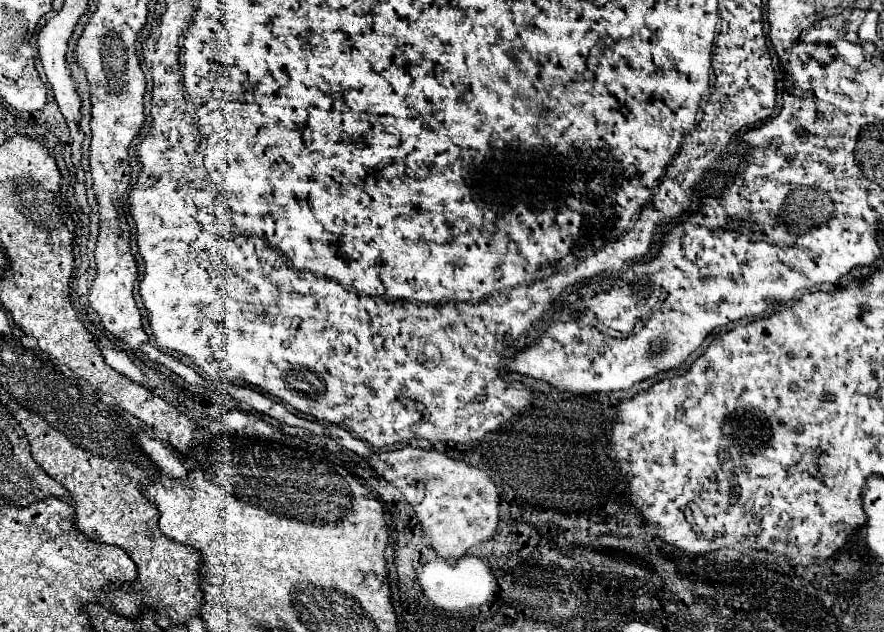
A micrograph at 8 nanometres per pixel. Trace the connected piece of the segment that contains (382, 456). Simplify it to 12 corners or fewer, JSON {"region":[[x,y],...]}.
{"region":[[359,439],[421,523],[423,543],[459,559],[493,537],[499,495],[483,469]]}

